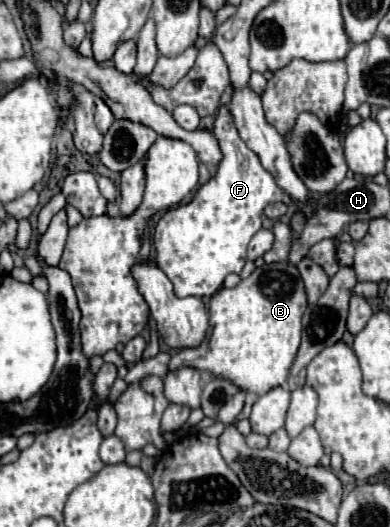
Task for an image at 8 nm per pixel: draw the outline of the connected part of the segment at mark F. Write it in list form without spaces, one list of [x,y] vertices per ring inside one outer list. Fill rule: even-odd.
[[[220,105],[212,133],[222,151],[222,161],[214,175],[196,191],[190,203],[168,209],[156,223],[154,247],[156,265],[174,285],[176,297],[210,297],[228,273],[240,273],[246,263],[246,247],[262,227],[264,207],[270,203],[290,203],[290,195],[276,185],[258,155],[240,139],[228,105]]]

